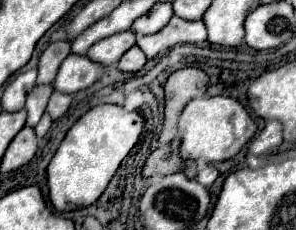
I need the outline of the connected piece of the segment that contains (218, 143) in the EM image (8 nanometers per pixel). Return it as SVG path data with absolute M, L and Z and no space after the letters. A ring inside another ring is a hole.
M199 96L193 98L179 116L181 132L181 158L183 160L205 160L207 164L223 162L233 158L257 132L257 124L249 112L235 100L227 96Z

